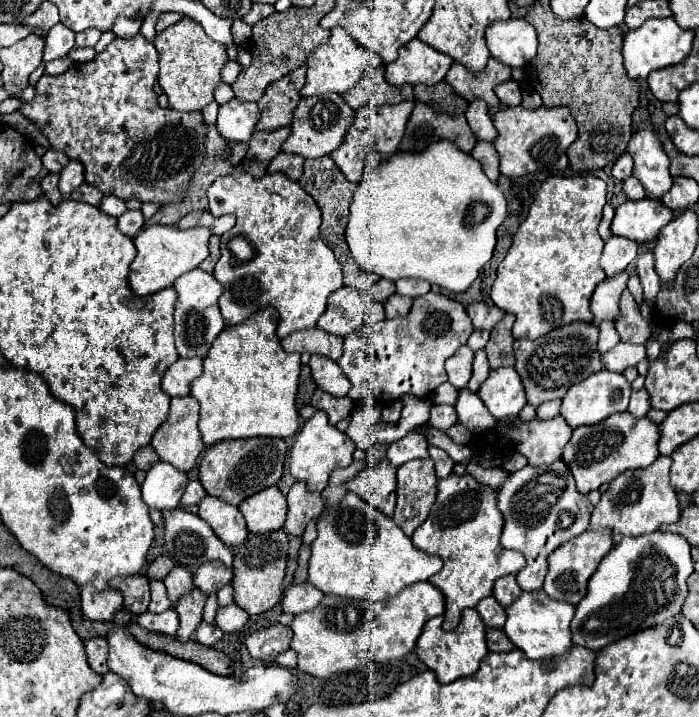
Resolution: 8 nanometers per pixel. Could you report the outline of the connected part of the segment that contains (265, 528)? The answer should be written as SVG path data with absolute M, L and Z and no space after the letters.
M273 485L247 497L239 505L239 509L251 533L269 533L283 527L285 515L287 515L287 499Z

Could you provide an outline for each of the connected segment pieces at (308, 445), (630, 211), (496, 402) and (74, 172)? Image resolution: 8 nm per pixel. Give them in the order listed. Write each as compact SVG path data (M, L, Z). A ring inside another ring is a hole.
M317 411L311 419L305 421L303 429L297 433L291 449L291 475L297 481L305 481L313 491L323 491L327 487L329 475L337 467L349 467L353 463L355 443L337 427L329 425L327 413Z
M659 199L625 201L615 209L611 231L615 235L633 239L637 243L655 241L661 227L673 219L673 211L665 207Z
M515 367L491 369L489 377L479 385L477 395L483 399L485 407L495 419L517 415L527 403L521 377L517 375Z
M69 161L63 167L63 171L59 173L59 191L63 193L65 199L69 199L71 191L75 187L79 187L83 181L85 181L85 177L83 177L83 165L79 161Z

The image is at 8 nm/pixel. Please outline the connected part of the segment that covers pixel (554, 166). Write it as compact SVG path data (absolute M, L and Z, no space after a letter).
M505 107L493 115L497 129L495 149L501 157L501 173L521 177L533 171L563 171L567 167L567 147L577 139L577 123L569 107Z

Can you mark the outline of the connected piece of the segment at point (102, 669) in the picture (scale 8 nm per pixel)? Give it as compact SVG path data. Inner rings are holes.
M103 637L85 639L85 653L89 659L89 665L93 671L105 675L109 671L107 667L107 641Z

